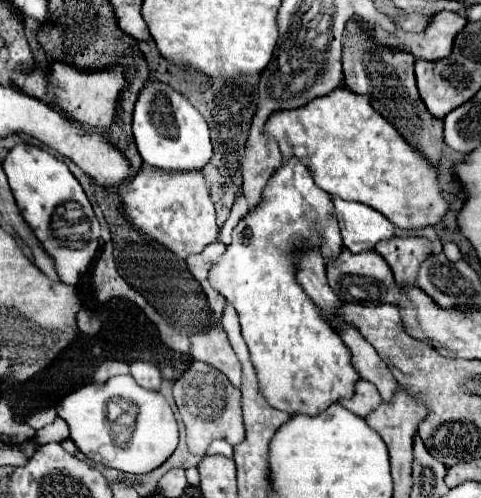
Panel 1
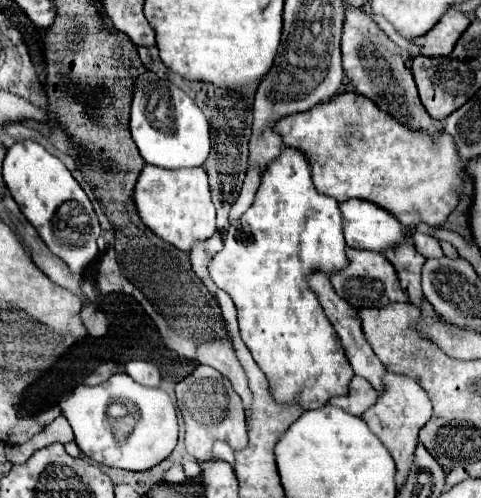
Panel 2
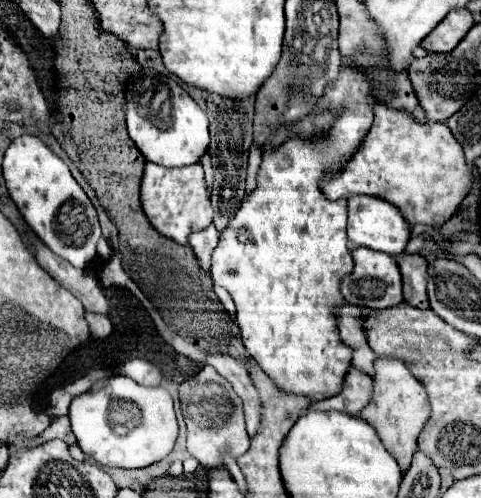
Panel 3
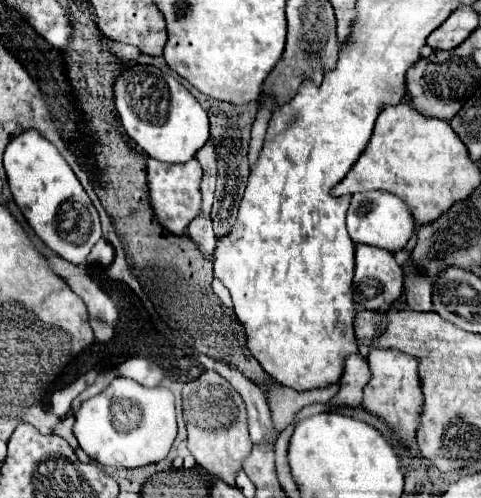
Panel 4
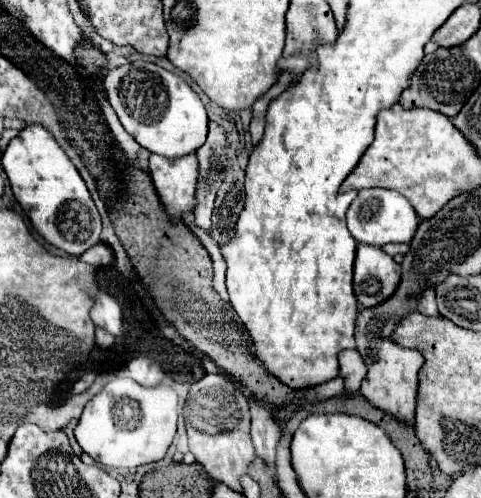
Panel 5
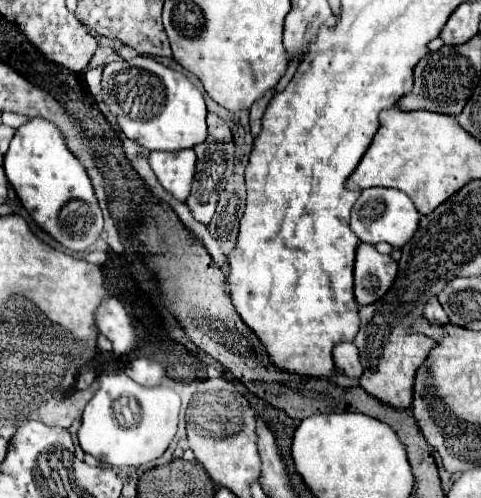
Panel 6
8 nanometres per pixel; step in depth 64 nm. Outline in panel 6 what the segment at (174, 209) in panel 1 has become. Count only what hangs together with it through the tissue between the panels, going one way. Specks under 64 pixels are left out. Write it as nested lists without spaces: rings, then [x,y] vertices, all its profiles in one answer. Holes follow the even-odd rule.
[[[194,150],[184,152],[152,152],[150,166],[162,184],[162,188],[176,200],[186,202],[190,196],[194,172],[196,172],[196,154]]]

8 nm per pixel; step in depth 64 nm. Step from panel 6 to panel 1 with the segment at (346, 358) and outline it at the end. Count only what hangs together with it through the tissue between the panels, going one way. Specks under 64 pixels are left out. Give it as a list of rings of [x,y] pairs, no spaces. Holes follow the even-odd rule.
[[[360,380],[356,384],[356,394],[352,396],[352,400],[340,400],[340,404],[344,408],[348,408],[350,412],[354,412],[356,416],[366,418],[370,412],[374,412],[382,404],[382,398],[380,398],[376,386],[372,386],[366,380]]]

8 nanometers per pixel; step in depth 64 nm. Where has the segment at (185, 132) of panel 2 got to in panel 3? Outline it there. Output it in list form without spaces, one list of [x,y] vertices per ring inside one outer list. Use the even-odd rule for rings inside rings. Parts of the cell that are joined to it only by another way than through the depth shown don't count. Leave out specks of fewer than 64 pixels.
[[[142,70],[140,80],[132,78],[126,86],[126,124],[128,134],[148,162],[178,168],[200,162],[210,144],[208,116],[202,108],[170,78],[154,70]]]

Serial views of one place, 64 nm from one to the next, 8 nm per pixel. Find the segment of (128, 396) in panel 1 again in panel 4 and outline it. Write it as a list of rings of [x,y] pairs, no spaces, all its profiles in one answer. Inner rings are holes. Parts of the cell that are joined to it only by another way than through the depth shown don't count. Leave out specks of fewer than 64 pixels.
[[[114,378],[106,390],[84,400],[74,418],[80,448],[98,464],[116,468],[140,468],[164,460],[178,432],[174,394],[164,386],[146,388],[130,378]]]

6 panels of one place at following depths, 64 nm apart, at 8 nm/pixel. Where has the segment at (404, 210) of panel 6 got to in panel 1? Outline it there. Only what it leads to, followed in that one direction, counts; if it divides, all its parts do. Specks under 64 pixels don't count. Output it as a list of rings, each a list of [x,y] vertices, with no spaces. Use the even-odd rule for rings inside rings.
[[[338,196],[330,198],[334,204],[334,216],[340,226],[342,242],[350,252],[358,254],[372,250],[376,242],[394,236],[394,226],[390,220],[386,220],[374,208],[360,202],[348,202]]]

